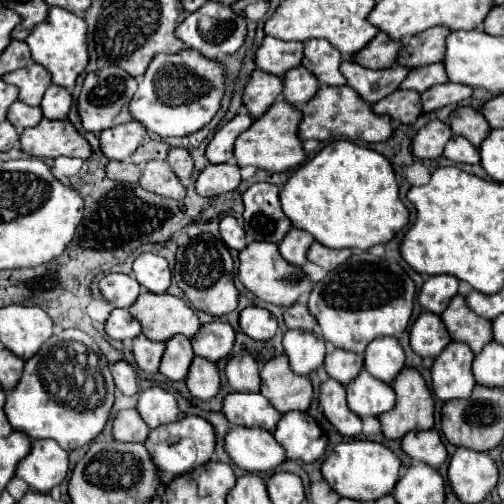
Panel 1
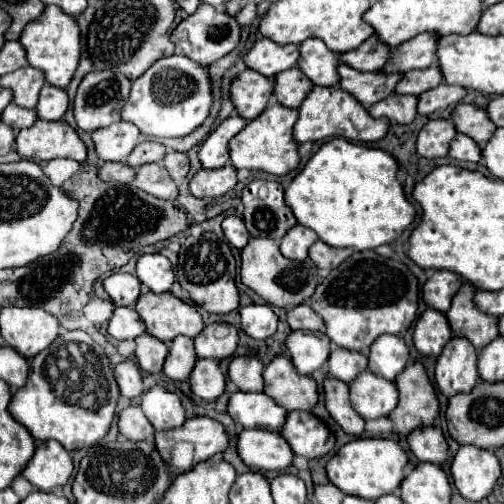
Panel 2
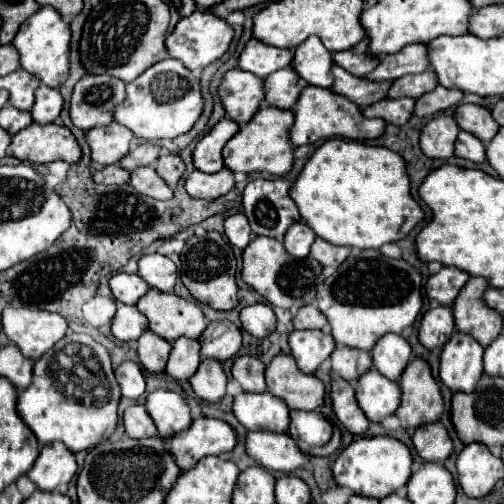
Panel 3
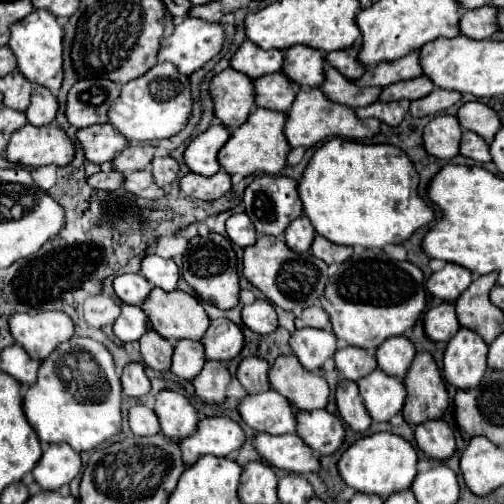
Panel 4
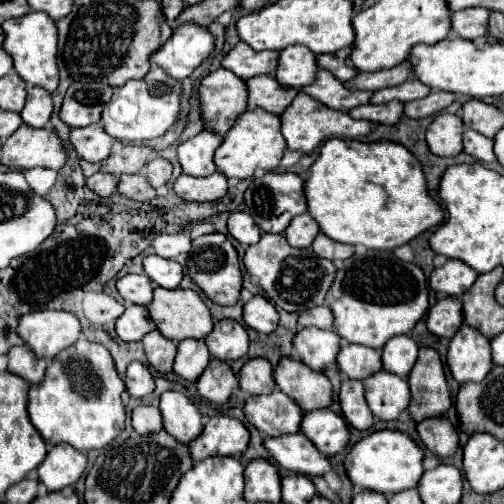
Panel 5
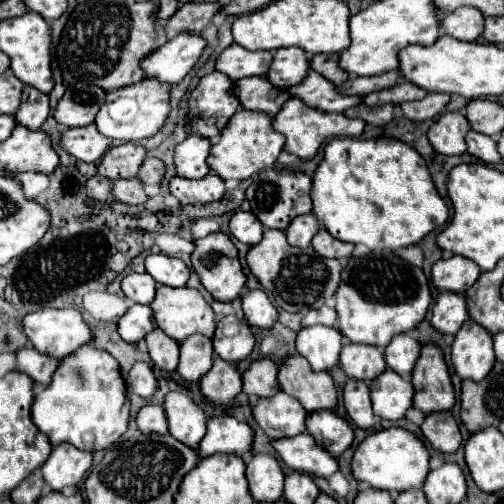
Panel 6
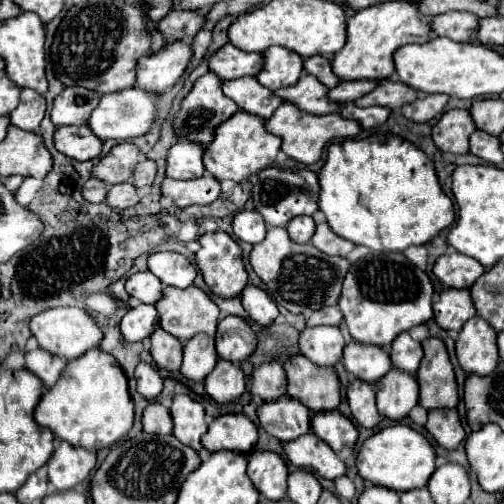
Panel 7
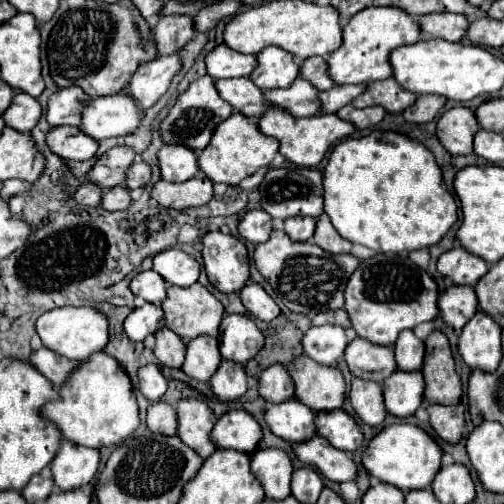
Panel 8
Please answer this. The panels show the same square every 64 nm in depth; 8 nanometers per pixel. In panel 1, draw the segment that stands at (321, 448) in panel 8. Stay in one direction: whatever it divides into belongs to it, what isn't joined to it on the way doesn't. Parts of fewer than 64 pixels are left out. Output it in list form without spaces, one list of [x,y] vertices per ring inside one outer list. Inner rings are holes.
[[[234,426],[224,442],[230,458],[246,472],[266,472],[284,464],[286,450],[276,442],[274,434],[264,428]]]

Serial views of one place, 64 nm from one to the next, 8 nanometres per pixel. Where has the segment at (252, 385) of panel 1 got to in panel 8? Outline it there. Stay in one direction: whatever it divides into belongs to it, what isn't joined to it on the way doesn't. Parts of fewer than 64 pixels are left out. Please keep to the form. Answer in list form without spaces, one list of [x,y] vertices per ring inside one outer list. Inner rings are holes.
[[[282,364],[268,366],[258,380],[258,392],[264,400],[272,404],[280,404],[286,402],[288,398],[294,398],[294,382],[286,366]]]

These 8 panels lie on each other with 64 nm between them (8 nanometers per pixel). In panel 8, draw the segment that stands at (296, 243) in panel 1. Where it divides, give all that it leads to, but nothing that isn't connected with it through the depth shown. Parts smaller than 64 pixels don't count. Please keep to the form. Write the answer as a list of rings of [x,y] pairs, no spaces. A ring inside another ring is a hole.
[[[294,216],[284,220],[284,232],[296,240],[296,242],[306,242],[314,236],[314,228],[316,228],[316,218],[308,218],[308,216]]]

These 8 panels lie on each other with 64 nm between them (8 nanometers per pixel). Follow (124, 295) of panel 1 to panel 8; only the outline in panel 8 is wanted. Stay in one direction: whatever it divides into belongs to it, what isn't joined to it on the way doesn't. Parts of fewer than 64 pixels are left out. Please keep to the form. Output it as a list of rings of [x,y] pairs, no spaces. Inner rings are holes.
[[[154,270],[140,272],[130,282],[130,290],[136,296],[140,296],[140,298],[144,298],[148,302],[156,302],[156,304],[160,304],[166,298],[166,288],[168,288],[166,280]]]

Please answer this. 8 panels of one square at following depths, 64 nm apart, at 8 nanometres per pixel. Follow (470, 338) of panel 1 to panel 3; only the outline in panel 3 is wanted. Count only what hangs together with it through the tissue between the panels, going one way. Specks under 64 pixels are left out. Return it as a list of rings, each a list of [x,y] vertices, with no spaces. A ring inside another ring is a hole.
[[[470,278],[454,302],[454,322],[460,332],[468,332],[482,346],[488,346],[502,332],[502,314],[484,302],[486,278]]]

